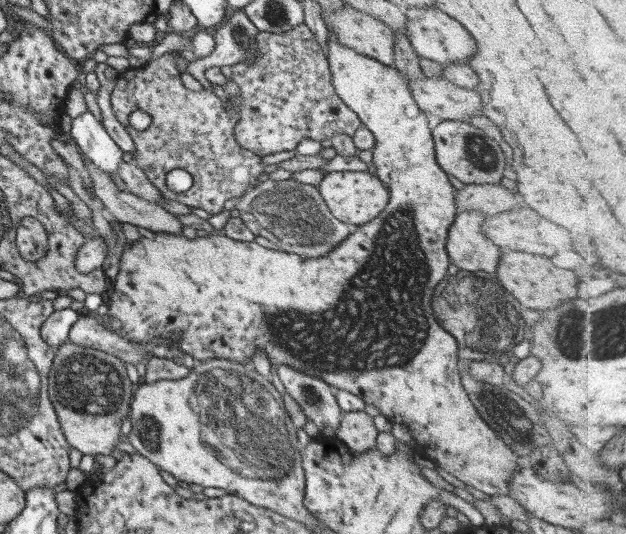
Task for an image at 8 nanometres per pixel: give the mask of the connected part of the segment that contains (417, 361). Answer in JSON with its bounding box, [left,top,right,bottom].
[106,34,524,496]

